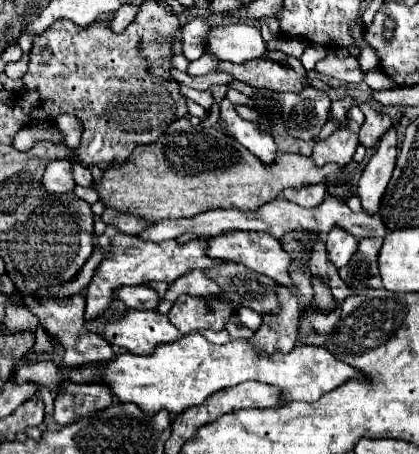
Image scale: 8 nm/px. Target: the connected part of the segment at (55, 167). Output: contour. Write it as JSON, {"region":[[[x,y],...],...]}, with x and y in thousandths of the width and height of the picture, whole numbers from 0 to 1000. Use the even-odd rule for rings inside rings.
{"region":[[[129,355],[115,359],[105,377],[105,416],[115,425],[167,425],[181,412],[177,385],[172,385],[172,359],[167,355]]]}

